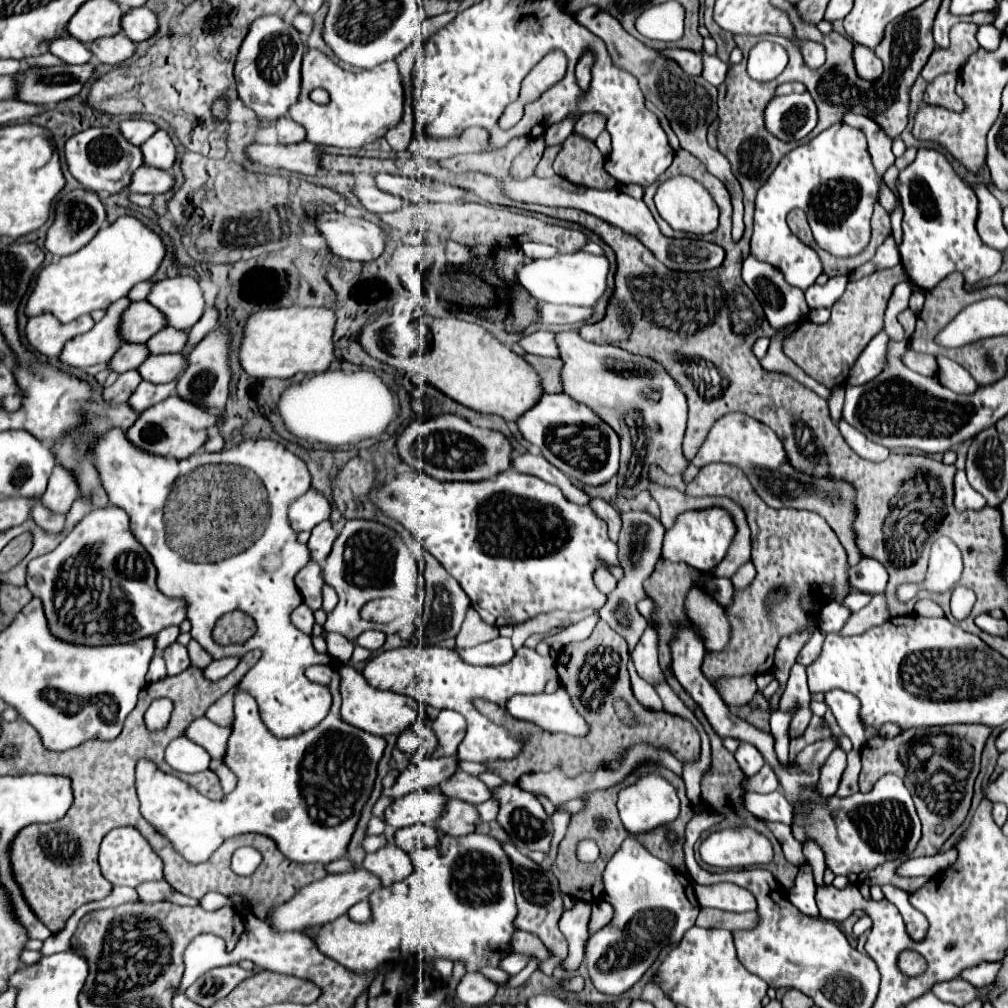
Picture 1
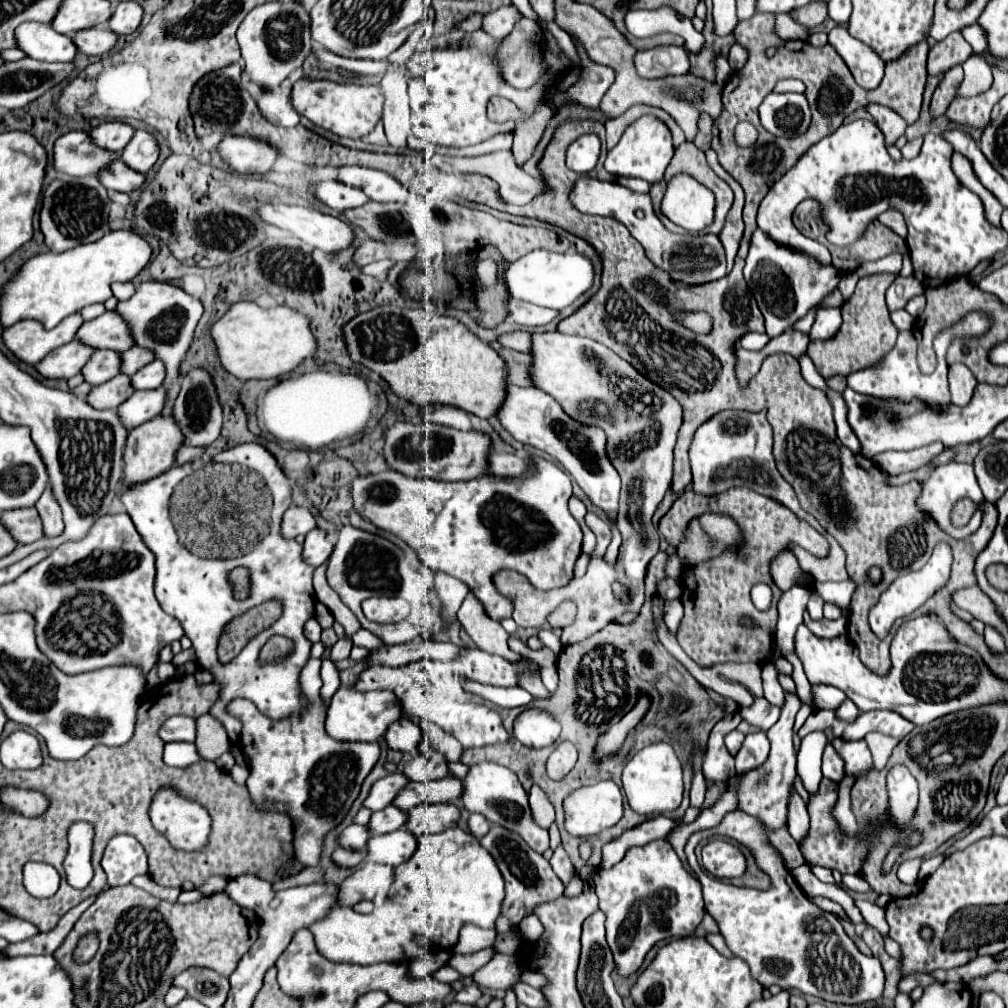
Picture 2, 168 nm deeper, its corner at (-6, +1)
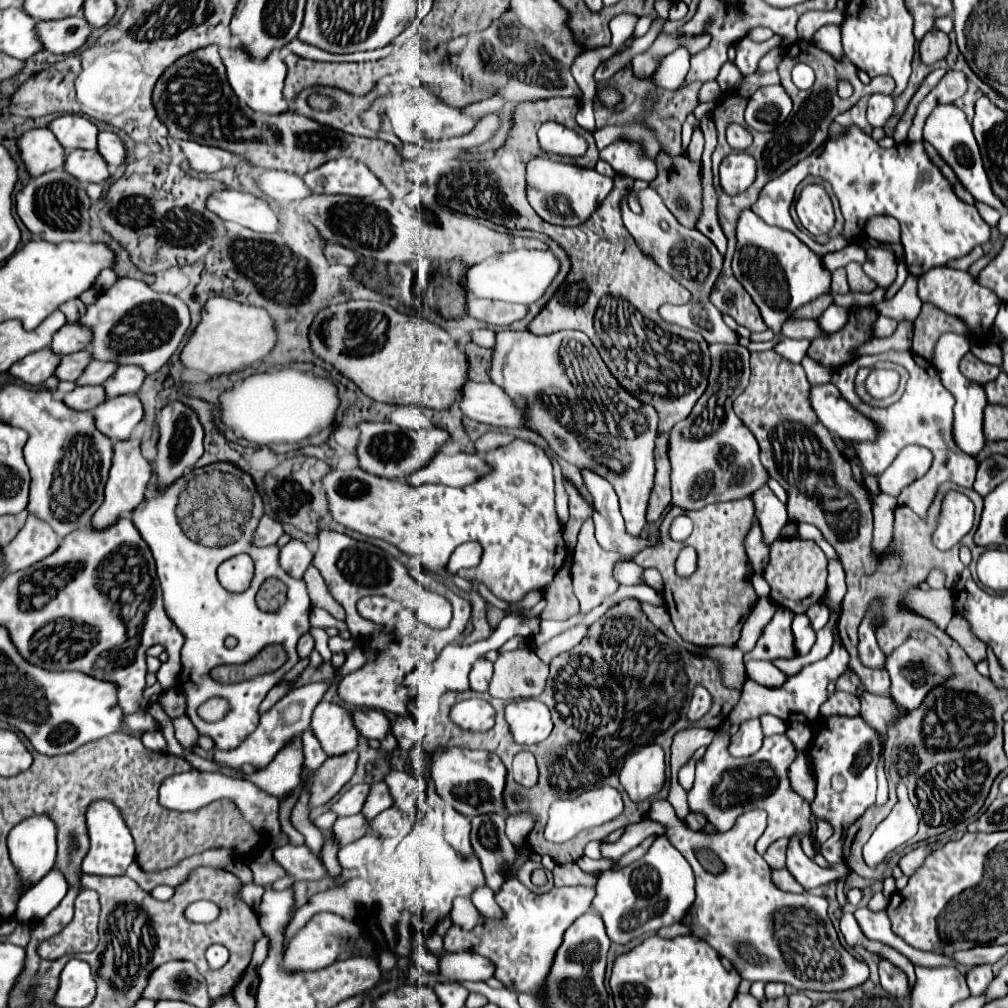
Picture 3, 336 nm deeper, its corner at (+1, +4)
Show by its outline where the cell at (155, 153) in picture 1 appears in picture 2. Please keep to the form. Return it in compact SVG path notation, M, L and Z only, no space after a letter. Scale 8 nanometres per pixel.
M138 130L130 144L122 150L122 160L126 162L126 166L142 174L146 174L158 162L158 156L160 156L158 140L154 134L146 130Z

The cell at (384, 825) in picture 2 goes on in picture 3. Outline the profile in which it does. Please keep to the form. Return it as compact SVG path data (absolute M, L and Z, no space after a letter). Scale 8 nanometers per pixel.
M359 813L351 817L341 817L331 827L331 835L339 847L363 837L365 833L367 833L367 819L359 817Z

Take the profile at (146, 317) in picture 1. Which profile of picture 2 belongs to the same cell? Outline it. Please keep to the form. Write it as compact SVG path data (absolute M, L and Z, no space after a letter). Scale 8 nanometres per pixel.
M114 310L98 316L96 320L84 322L78 330L78 338L94 348L110 348L116 352L126 352L134 344L130 324Z

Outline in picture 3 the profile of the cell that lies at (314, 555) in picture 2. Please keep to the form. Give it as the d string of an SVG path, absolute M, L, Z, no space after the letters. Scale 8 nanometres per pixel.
M289 541L285 547L281 547L279 553L279 565L283 571L287 571L291 577L301 579L307 567L311 565L313 553L303 541Z

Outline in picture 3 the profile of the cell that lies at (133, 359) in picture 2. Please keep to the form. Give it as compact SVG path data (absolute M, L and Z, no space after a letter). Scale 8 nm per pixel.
M91 361L83 369L83 373L75 381L75 385L101 385L107 377L111 377L111 373L115 373L115 369L117 369L117 365L101 363L101 361Z

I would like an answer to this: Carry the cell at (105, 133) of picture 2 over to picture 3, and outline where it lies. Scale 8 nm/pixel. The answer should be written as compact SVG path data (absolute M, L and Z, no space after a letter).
M59 115L47 127L65 149L95 149L95 133L99 129L85 117Z

